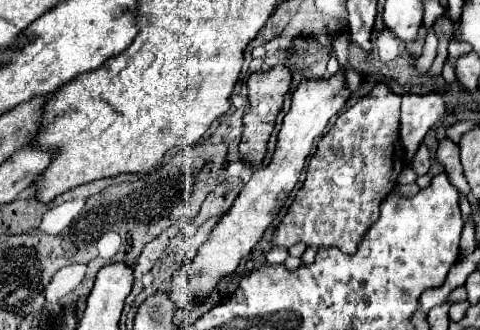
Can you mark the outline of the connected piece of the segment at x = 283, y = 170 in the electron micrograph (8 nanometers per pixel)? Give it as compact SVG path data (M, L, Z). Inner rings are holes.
M343 69L329 79L301 81L297 91L293 93L291 109L283 119L283 127L279 131L279 139L277 139L277 147L275 147L271 163L253 173L251 181L243 187L243 191L235 199L229 213L225 213L221 217L221 221L209 233L207 243L203 243L199 247L197 257L193 257L189 263L185 263L163 287L163 291L171 297L171 301L177 309L191 313L195 307L199 307L215 291L217 283L223 277L231 275L237 269L239 261L259 243L265 229L271 225L275 215L285 205L289 193L297 185L299 173L305 165L307 155L311 153L313 141L319 135L323 135L329 119L345 107L351 93L345 89L343 81L345 81Z

